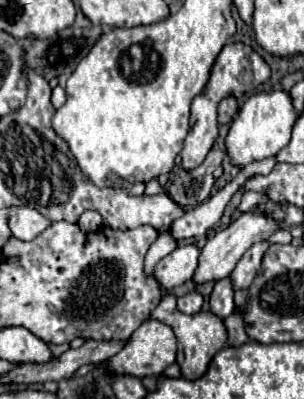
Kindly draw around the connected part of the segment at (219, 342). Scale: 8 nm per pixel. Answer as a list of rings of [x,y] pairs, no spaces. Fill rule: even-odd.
[[[168,293],[160,305],[152,311],[150,319],[158,319],[166,325],[170,325],[178,337],[178,365],[182,369],[182,375],[188,379],[196,379],[202,377],[208,369],[208,363],[212,361],[212,357],[216,355],[218,349],[222,349],[226,345],[228,333],[224,323],[220,321],[220,317],[216,317],[212,311],[200,311],[194,315],[186,315],[180,313],[177,309],[177,298],[174,293]]]

